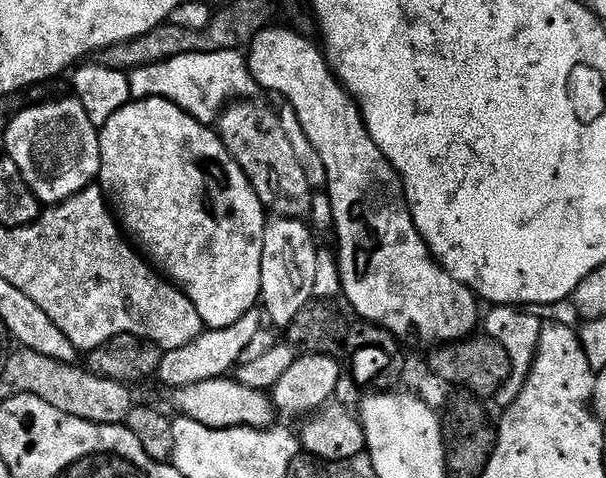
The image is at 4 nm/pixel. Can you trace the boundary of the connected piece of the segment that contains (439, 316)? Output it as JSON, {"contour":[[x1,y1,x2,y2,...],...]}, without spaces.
{"contour":[[268,26,259,32,253,38,253,42,249,45,249,51,246,53,247,67,253,70,255,81,259,83,260,89,271,92,280,92,282,99,293,106,293,110,297,112,297,118,303,127,305,134,309,138,309,142,313,144,315,150,321,156,321,160,325,164,325,174,327,175,327,185,325,194,331,199,331,216,335,219,335,232,339,235,339,248,337,247,337,257,339,263,340,282,342,284,342,295,347,296,349,303,355,307,355,312,360,321,368,324,376,324,381,326,385,331,392,332,401,342,407,340,416,340,419,344,431,344,430,346,442,346,444,344,453,344,457,340,466,340,476,331,475,328,480,327,481,312,479,316,479,304,474,292,466,288,460,280,454,280,445,269,439,267,438,260,432,256,427,248,426,242,421,238,421,234,417,230,417,226,411,217,411,205,408,204,406,196,403,194,403,179,395,172,395,167,385,158,385,154,381,154,381,150,377,146,377,142,373,142,373,138,369,134,369,130,365,126,363,116,359,113,359,106,351,99,351,95,347,93,347,89,339,82,338,76,335,75,332,65,329,63,326,55,321,51,318,43,314,44,314,39,306,36,299,36,290,27,275,28,276,26]]}

